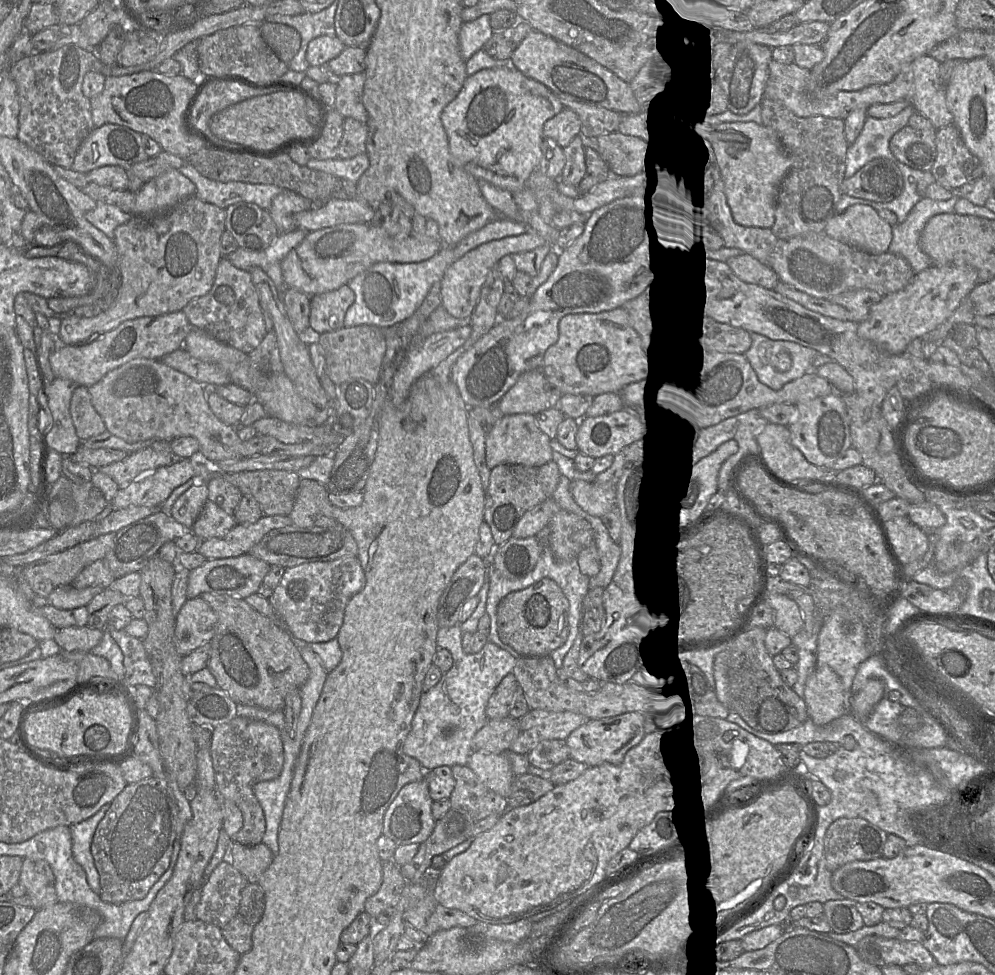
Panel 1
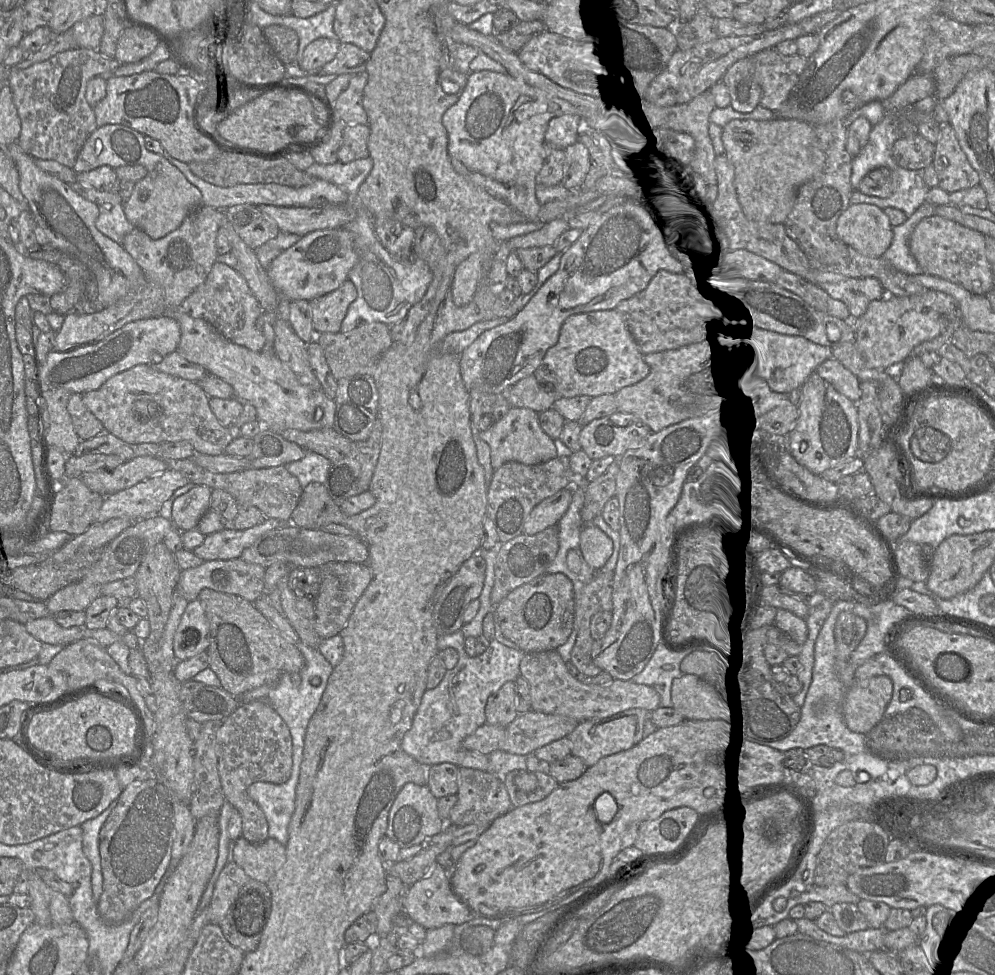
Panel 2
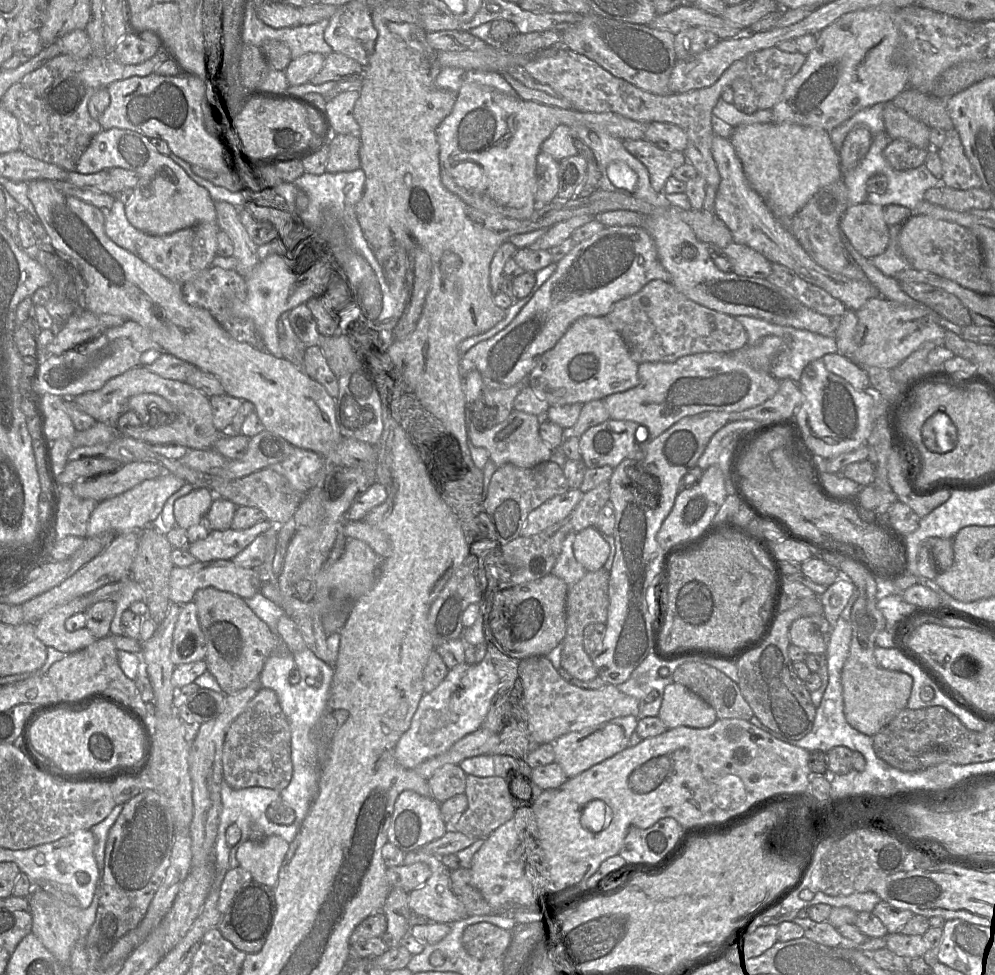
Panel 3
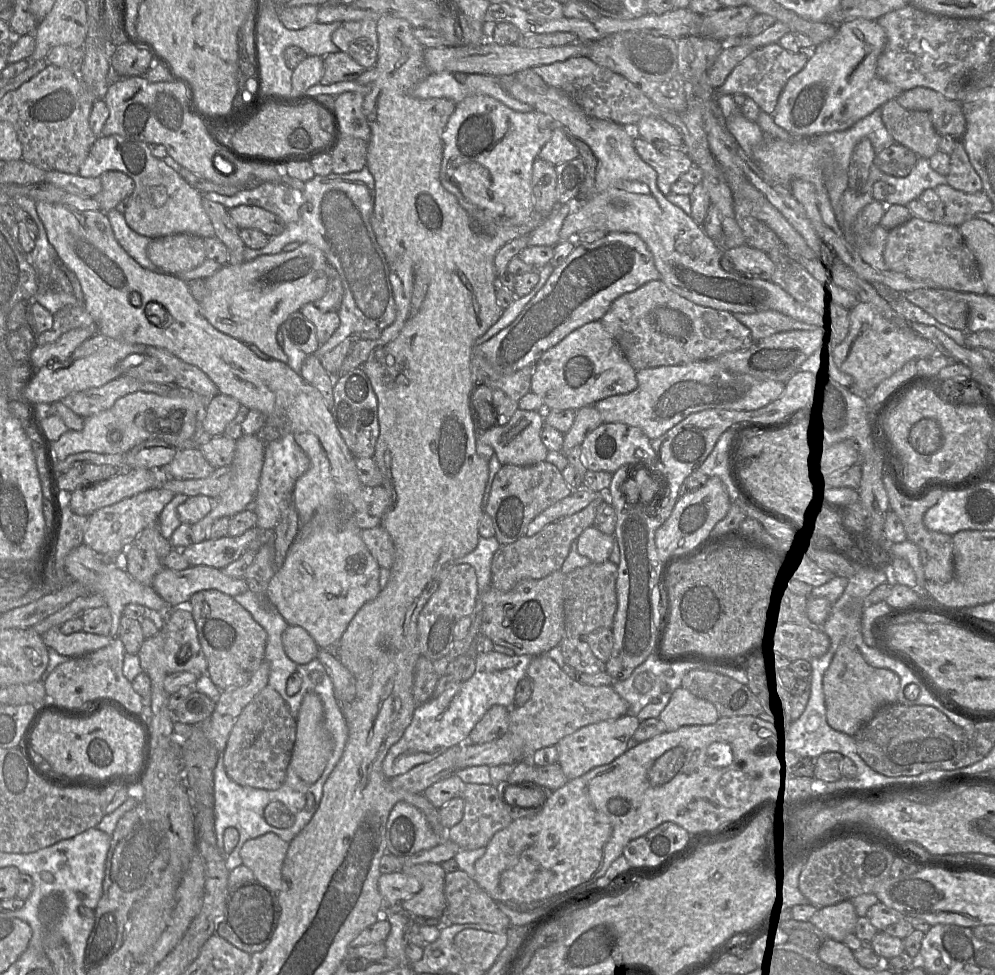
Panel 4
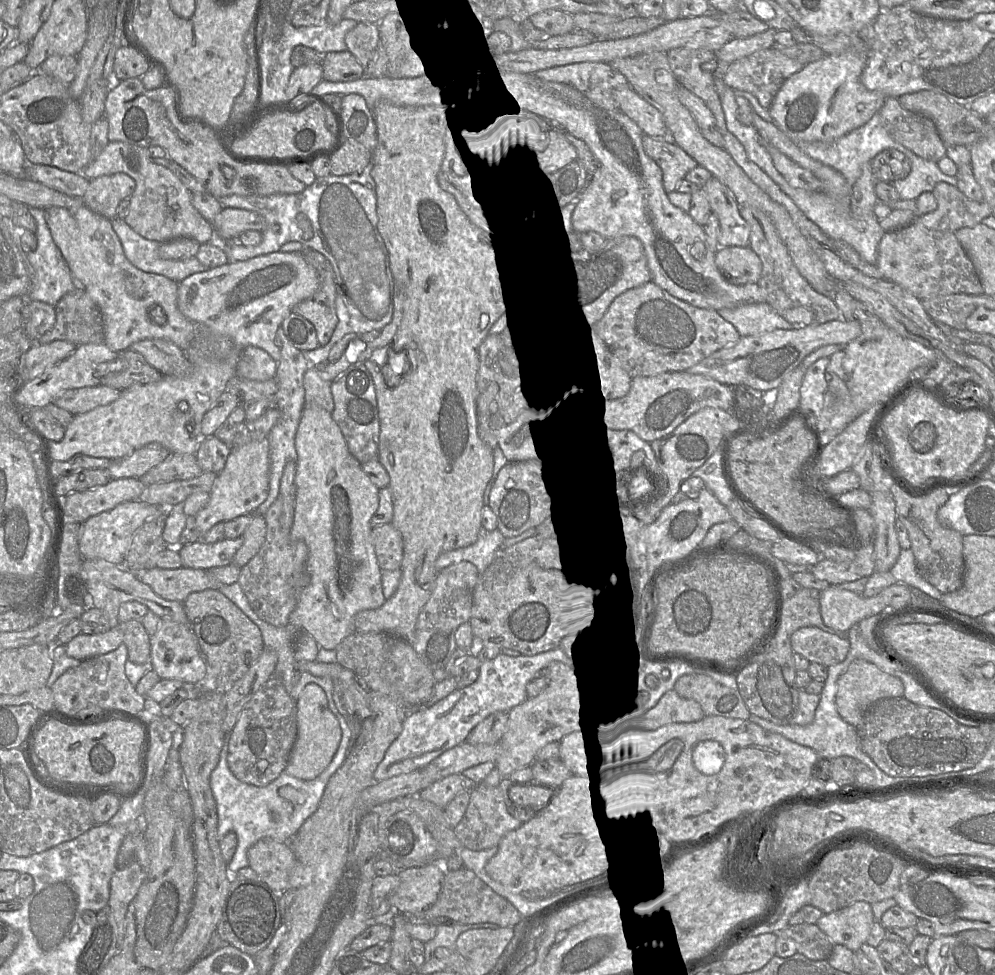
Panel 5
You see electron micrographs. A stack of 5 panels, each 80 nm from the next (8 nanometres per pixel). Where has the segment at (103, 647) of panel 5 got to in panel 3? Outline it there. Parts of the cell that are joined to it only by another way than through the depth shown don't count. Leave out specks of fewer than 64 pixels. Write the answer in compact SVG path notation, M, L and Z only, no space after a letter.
M82 596L49 610L34 625L36 637L47 647L53 647L65 654L86 648L97 640L96 637L85 627L72 632L67 631L65 621L88 608L88 601Z

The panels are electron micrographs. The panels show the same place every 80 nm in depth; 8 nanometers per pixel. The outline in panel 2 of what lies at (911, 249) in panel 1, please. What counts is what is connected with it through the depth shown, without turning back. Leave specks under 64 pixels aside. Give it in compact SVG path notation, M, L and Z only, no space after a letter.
M924 202L903 223L893 226L891 243L881 257L908 276L922 274L921 267L910 252L908 241L919 221L933 215L935 205Z

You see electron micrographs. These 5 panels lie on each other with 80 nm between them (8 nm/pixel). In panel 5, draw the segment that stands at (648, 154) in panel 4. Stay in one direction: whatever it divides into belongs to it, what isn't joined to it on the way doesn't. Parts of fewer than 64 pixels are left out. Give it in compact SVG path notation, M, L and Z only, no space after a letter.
M645 135L643 139L645 152L660 166L663 172L663 186L667 193L676 192L676 185L686 174L698 166L683 148L663 137Z

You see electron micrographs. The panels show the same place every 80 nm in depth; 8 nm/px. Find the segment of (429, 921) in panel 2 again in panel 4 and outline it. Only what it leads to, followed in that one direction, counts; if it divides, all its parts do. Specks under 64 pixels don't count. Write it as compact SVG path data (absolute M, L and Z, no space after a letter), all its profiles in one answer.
M424 863L403 867L402 872L416 878L421 889L401 902L402 907L413 916L442 920L446 908L444 883L446 873L440 864Z

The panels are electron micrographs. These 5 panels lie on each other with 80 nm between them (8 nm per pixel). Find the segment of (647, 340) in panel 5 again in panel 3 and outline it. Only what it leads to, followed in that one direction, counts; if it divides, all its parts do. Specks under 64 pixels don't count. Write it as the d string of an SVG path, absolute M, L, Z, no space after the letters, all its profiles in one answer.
M652 280L637 293L617 301L605 316L619 333L632 358L638 363L674 362L677 359L703 352L734 353L747 345L748 334L733 316L702 306L680 292L671 281Z

